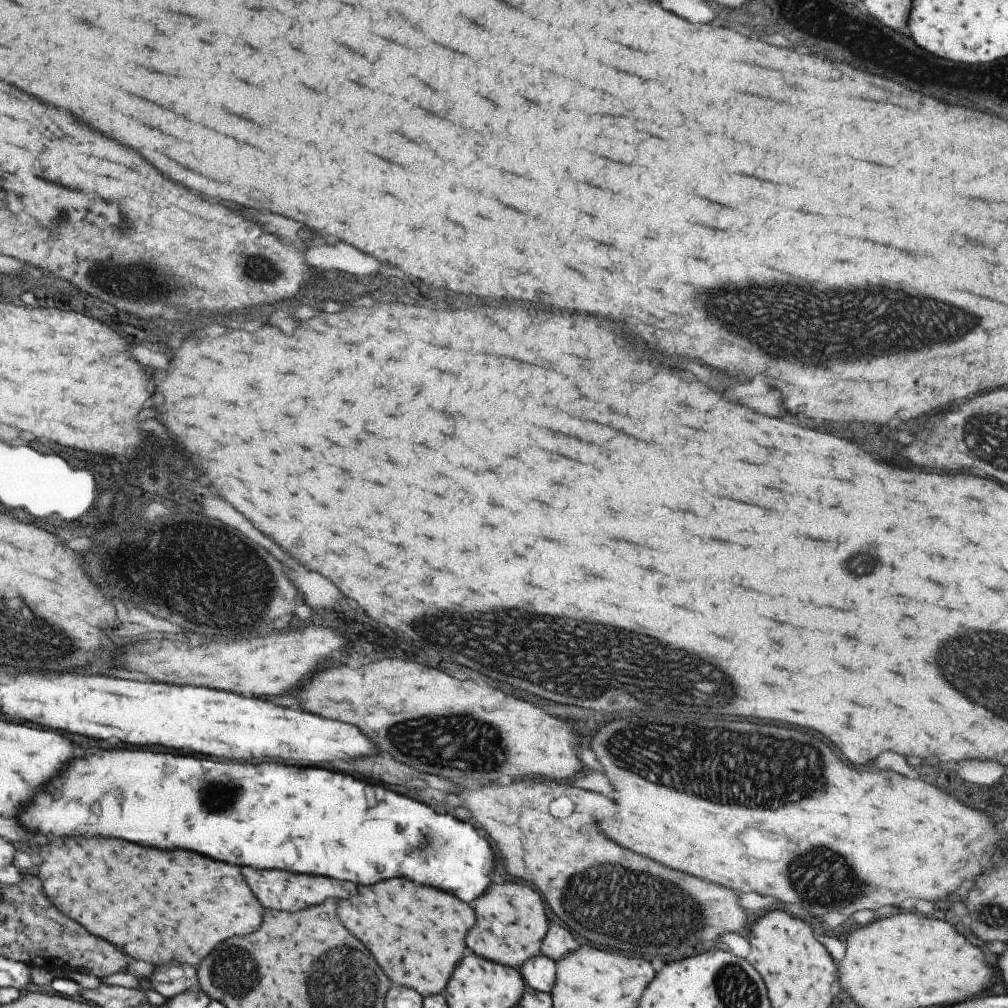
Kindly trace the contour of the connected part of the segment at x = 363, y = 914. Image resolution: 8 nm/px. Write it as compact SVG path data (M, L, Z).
M403 878L377 882L375 886L367 886L367 888L359 886L359 900L361 904L357 908L351 906L349 902L339 902L337 908L339 922L343 928L351 930L351 934L367 946L367 950L377 960L379 968L387 974L387 978L399 986L409 984L409 988L413 988L421 996L443 993L455 964L463 956L463 948L465 948L463 938L475 922L473 910L451 894L445 894L429 886L413 884Z

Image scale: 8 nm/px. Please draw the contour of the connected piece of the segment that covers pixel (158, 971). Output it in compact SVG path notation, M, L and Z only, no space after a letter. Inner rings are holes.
M171 964L167 966L159 966L151 972L151 976L143 983L143 987L155 990L164 996L165 999L171 998L176 994L193 990L198 986L197 974L191 966L179 966Z

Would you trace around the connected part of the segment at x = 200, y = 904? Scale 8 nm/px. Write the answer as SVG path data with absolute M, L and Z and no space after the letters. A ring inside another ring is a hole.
M55 838L53 840L53 846L47 844L45 848L41 848L39 856L41 856L41 862L37 863L39 868L37 868L36 876L40 880L45 896L51 900L51 904L57 910L61 910L63 914L67 914L73 920L77 920L89 934L97 934L99 938L103 938L103 940L111 942L113 946L117 946L127 956L131 956L135 960L145 960L145 962L149 962L153 966L165 964L165 962L171 962L171 960L177 960L181 964L197 966L219 942L223 942L223 940L227 940L231 936L245 936L245 934L257 930L259 924L261 924L263 908L255 900L255 896L251 894L251 890L247 888L247 884L245 884L239 868L237 866L229 866L225 862L217 862L217 860L205 858L205 856L195 854L195 852L187 852L187 850L165 850L165 854L161 854L161 850L153 850L153 848L129 844L125 840L115 840L115 838L87 838L85 842L83 842L83 838L63 838L61 842L59 842L59 838Z

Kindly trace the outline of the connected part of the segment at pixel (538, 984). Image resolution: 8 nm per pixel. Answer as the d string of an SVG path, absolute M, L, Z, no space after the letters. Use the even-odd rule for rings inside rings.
M542 953L525 960L518 969L526 986L539 992L549 993L555 982L555 967L551 958Z

